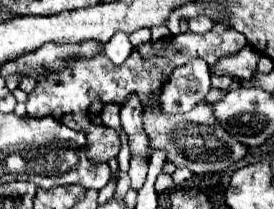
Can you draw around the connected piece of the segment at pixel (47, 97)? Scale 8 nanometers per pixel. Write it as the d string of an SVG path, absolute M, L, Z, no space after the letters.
M216 24L212 28L212 32L208 32L208 34L206 32L204 34L186 32L186 34L170 36L166 40L140 44L132 50L128 60L120 66L112 64L106 54L98 54L92 60L76 60L76 62L68 64L60 74L50 74L50 76L38 80L36 88L28 94L28 100L26 100L28 116L34 116L34 118L52 116L52 118L60 120L62 124L70 126L72 130L84 130L88 134L88 142L96 142L94 160L108 162L110 158L118 156L120 138L112 128L98 126L88 118L86 112L90 110L90 106L96 98L100 98L104 104L108 104L108 102L124 104L128 94L136 92L140 96L142 104L146 106L150 92L162 88L166 84L168 76L172 74L172 70L186 64L188 58L200 56L208 62L208 66L212 66L222 56L230 56L230 54L242 50L244 46L246 46L246 38L240 32L234 32L234 28L224 28L224 26Z

